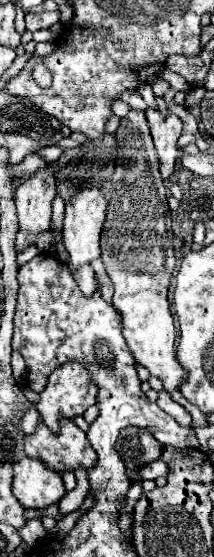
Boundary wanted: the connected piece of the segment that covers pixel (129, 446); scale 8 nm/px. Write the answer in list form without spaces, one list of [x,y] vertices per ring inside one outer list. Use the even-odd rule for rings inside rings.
[[[126,427],[120,431],[116,441],[116,451],[126,465],[126,473],[130,481],[140,479],[140,467],[156,461],[162,453],[162,445],[144,429]]]

